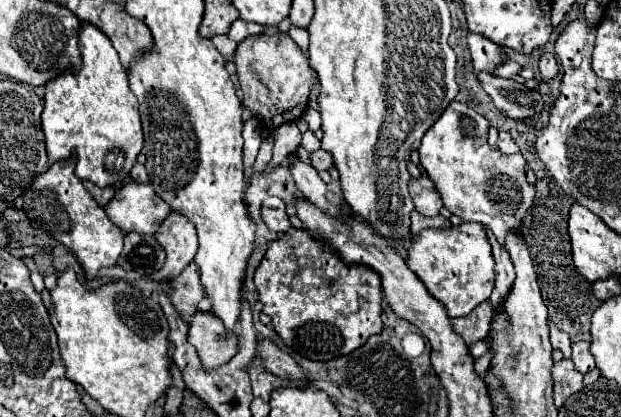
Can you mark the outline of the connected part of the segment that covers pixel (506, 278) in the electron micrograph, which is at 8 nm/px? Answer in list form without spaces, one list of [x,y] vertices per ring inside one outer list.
[[[491,237],[489,243],[491,243],[491,247],[493,247],[493,259],[495,259],[495,289],[493,289],[491,297],[489,297],[489,301],[491,301],[491,305],[493,305],[495,309],[499,309],[501,303],[503,303],[503,299],[505,299],[505,297],[511,293],[511,289],[513,289],[515,269],[513,269],[513,263],[511,263],[511,259],[509,259],[507,249],[503,249],[503,247],[495,241],[495,237]]]

